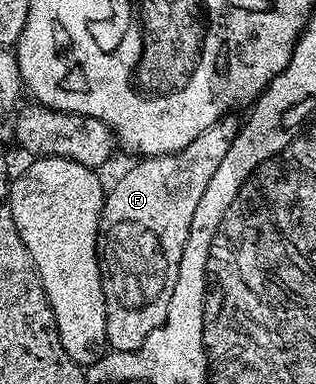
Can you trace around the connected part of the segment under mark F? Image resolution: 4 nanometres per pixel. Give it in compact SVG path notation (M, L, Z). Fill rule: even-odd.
M226 116L219 119L207 132L195 136L187 148L177 154L164 154L155 158L141 158L117 183L108 187L97 233L97 258L101 261L101 283L107 312L105 341L113 352L137 350L167 320L167 308L171 308L171 296L179 280L179 264L183 260L183 248L191 232L191 220L195 220L195 208L215 176L215 168L223 164L223 156L235 140L239 129L238 119Z

